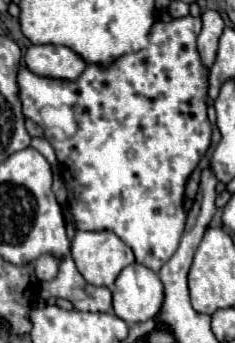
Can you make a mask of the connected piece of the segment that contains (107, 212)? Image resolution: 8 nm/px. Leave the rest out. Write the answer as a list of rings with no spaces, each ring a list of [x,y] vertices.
[[[193,16],[177,18],[173,22],[157,20],[149,32],[149,46],[145,50],[127,52],[109,66],[89,64],[73,82],[37,76],[25,66],[17,72],[19,98],[27,118],[41,122],[39,110],[43,106],[61,104],[71,104],[77,114],[79,130],[73,138],[67,138],[59,128],[45,130],[47,138],[51,132],[51,146],[57,152],[59,164],[65,168],[63,178],[69,192],[75,228],[93,232],[113,230],[125,244],[129,244],[135,260],[153,272],[159,272],[179,246],[185,228],[185,184],[211,146],[211,122],[207,118],[205,102],[209,90],[209,70],[203,66],[197,52],[199,32],[201,20]]]

